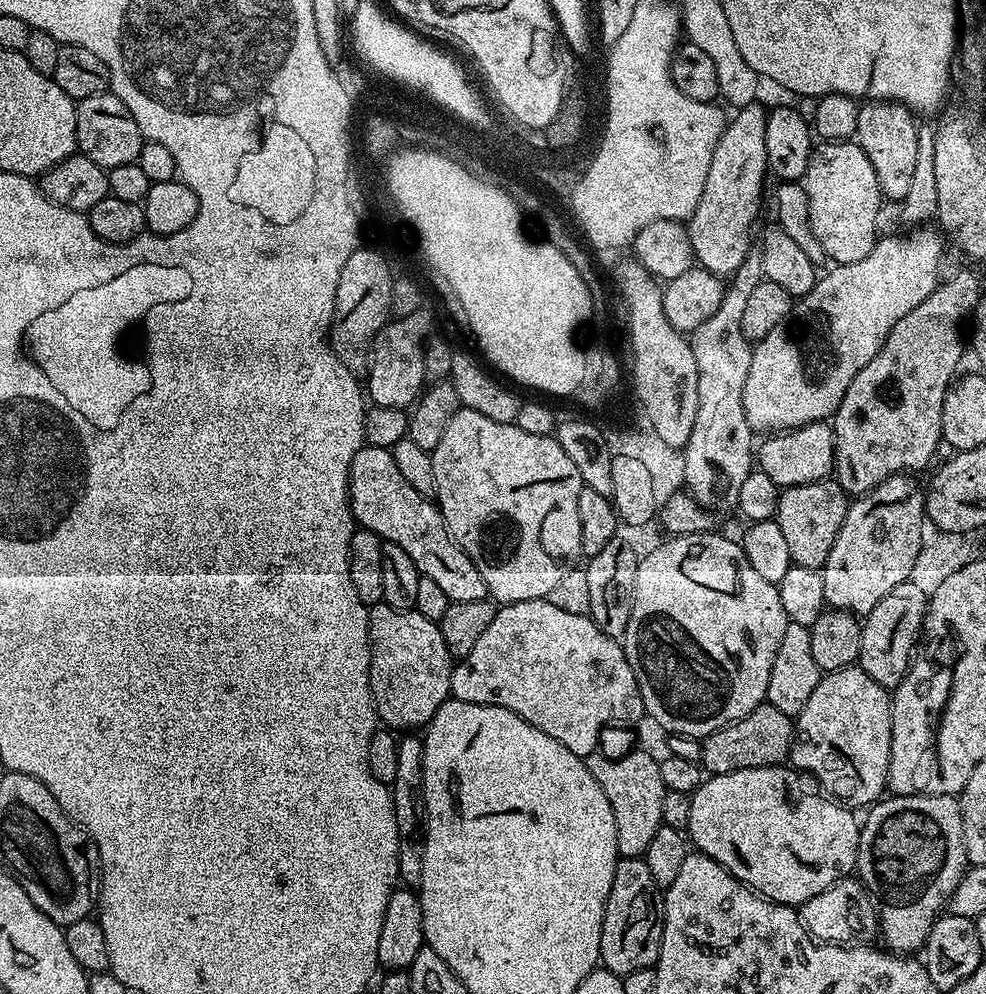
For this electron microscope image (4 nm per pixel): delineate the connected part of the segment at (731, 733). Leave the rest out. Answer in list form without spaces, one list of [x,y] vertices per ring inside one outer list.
[[[765,702],[746,714],[746,718],[735,720],[703,737],[699,763],[705,773],[714,776],[747,768],[775,768],[789,759],[793,735],[793,717],[782,714],[782,710],[774,710],[772,704]]]

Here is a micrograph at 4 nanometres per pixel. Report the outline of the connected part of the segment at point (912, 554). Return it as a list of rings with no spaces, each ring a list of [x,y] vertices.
[[[901,474],[886,478],[874,490],[865,496],[857,496],[848,505],[848,513],[842,522],[842,530],[838,530],[838,538],[834,538],[834,547],[830,550],[830,558],[826,558],[822,569],[826,586],[825,605],[838,612],[850,612],[863,618],[868,615],[894,586],[909,583],[909,576],[914,570],[915,559],[918,558],[922,546],[922,526],[926,521],[922,484],[912,474]]]

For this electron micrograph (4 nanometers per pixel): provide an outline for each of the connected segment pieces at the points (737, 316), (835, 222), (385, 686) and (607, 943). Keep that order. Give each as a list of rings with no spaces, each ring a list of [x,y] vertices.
[[[749,251],[742,266],[738,266],[738,270],[727,281],[718,310],[714,310],[714,314],[710,314],[710,318],[706,318],[706,322],[702,322],[702,326],[698,326],[690,336],[694,362],[698,362],[698,414],[694,414],[694,430],[690,430],[690,438],[682,450],[684,480],[688,483],[688,495],[713,514],[724,512],[727,508],[736,508],[742,482],[746,474],[754,470],[754,433],[746,422],[746,410],[742,410],[742,389],[746,387],[746,374],[750,374],[753,345],[742,334],[742,310],[746,310],[746,302],[754,291],[754,286],[758,286],[758,282],[763,279],[762,257],[759,251]]]
[[[834,140],[821,143],[813,151],[802,183],[806,198],[810,198],[810,226],[814,230],[814,238],[822,242],[825,257],[836,264],[862,262],[862,258],[866,258],[876,245],[876,223],[880,220],[880,204],[882,205],[878,174],[874,172],[870,158],[866,158],[866,154],[854,142]]]
[[[381,602],[369,611],[368,641],[372,705],[376,707],[379,723],[392,730],[423,729],[434,718],[437,710],[450,699],[452,691],[454,657],[446,650],[446,642],[442,642],[439,623],[430,618],[422,618],[422,614],[415,610],[399,612]]]
[[[642,858],[617,859],[614,882],[606,898],[606,910],[602,918],[600,964],[621,978],[634,974],[634,970],[651,968],[660,957],[663,933],[662,889],[650,875],[650,866],[646,866]]]

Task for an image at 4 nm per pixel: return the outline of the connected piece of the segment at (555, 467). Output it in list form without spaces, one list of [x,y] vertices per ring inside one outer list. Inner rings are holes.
[[[461,407],[450,418],[442,442],[433,448],[435,503],[444,525],[456,545],[474,562],[488,587],[488,596],[503,606],[527,600],[542,600],[568,571],[577,567],[582,553],[582,522],[578,522],[578,494],[584,489],[582,478],[570,462],[566,450],[558,446],[555,435],[528,434],[516,423],[494,422],[474,410]]]

